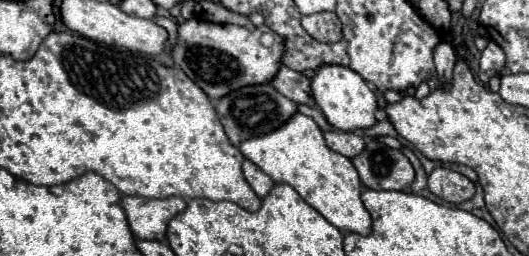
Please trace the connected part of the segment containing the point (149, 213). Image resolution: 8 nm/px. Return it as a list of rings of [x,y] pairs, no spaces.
[[[123,196],[121,204],[127,214],[129,228],[139,240],[165,240],[169,220],[187,208],[185,200],[179,196],[169,196],[161,200]]]

